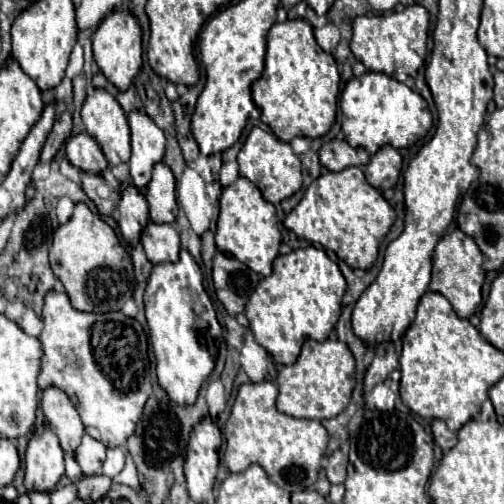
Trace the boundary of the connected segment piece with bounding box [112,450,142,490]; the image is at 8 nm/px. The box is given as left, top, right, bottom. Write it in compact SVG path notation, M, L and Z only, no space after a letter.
M127 450L125 452L125 466L124 470L120 472L120 474L116 474L114 478L112 478L112 482L118 482L118 484L126 484L126 486L130 486L130 488L134 488L134 490L140 490L142 486L140 486L140 480L138 480L138 470L136 470L136 466L134 465L133 459Z

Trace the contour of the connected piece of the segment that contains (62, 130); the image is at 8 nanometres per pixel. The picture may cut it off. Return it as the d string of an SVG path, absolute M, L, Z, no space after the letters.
M60 112L60 114L56 116L54 128L52 128L52 132L48 134L48 140L46 140L44 148L42 148L40 162L44 162L44 164L50 162L50 160L54 158L54 154L58 152L58 148L62 146L62 142L70 136L70 132L72 132L72 118L70 118L68 112Z

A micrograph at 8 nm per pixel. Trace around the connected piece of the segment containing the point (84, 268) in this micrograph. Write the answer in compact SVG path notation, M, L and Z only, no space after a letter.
M78 202L74 206L72 218L64 226L58 226L52 246L50 246L50 266L56 278L60 278L60 282L64 284L66 294L70 296L70 302L76 310L84 310L84 312L122 310L124 302L132 298L132 292L136 288L134 266L132 266L132 258L128 256L126 248L118 240L116 232L96 212L92 212L84 202Z

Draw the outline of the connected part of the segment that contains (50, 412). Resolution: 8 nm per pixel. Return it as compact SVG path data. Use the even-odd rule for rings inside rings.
M48 386L42 390L40 406L44 410L46 420L56 430L62 450L74 452L84 434L84 424L80 420L76 406L72 404L70 396L64 390L60 390L58 386Z

